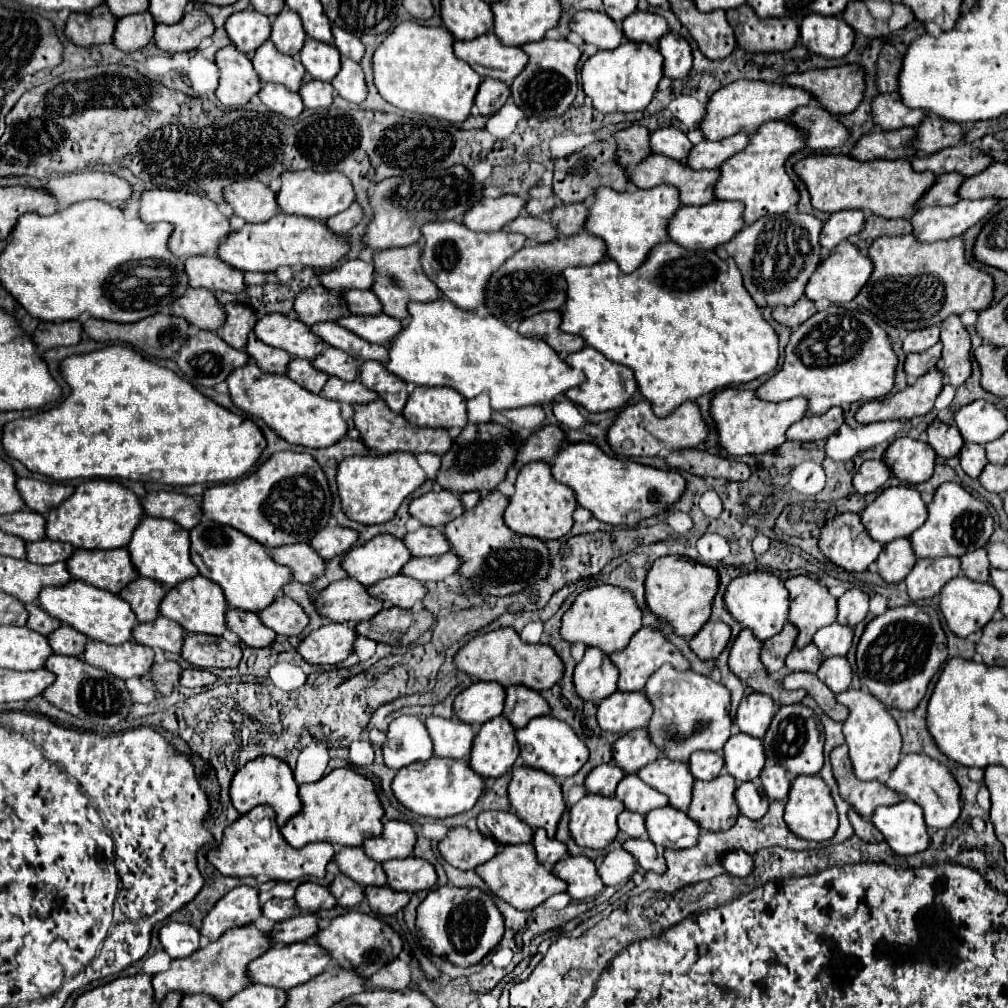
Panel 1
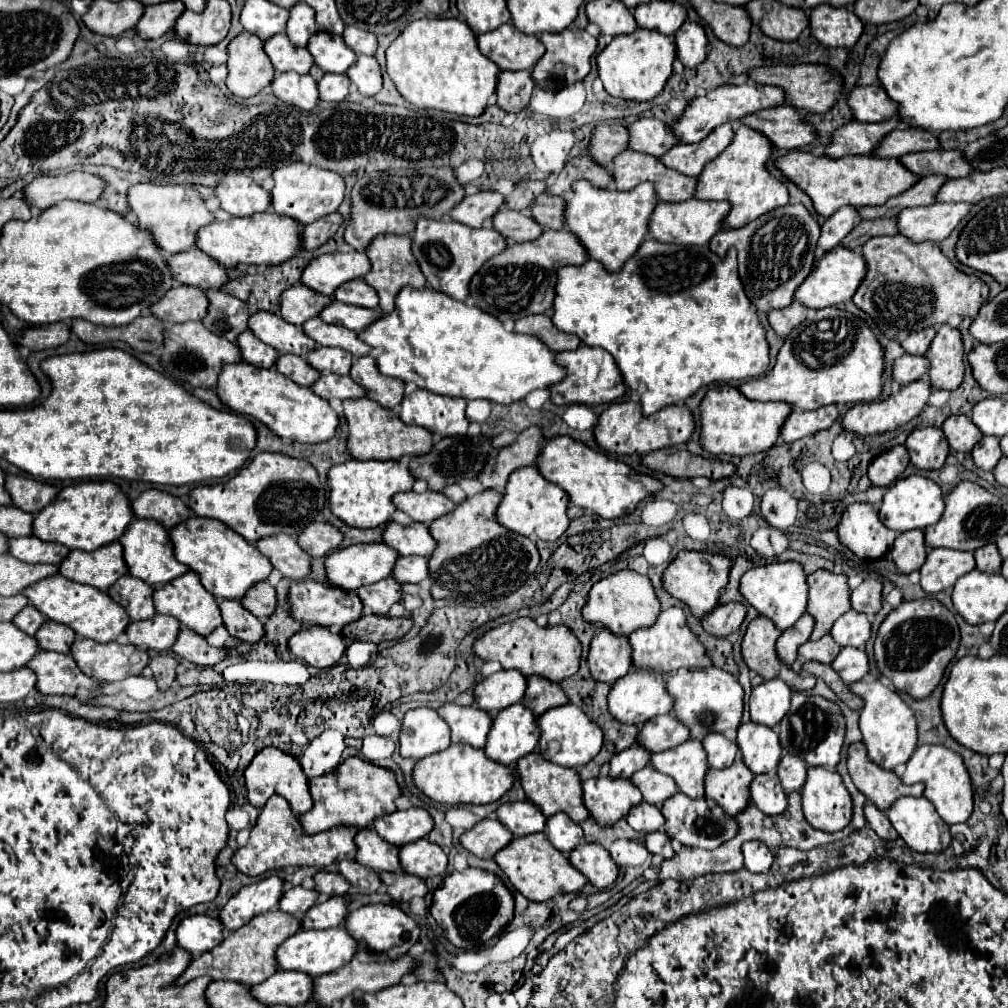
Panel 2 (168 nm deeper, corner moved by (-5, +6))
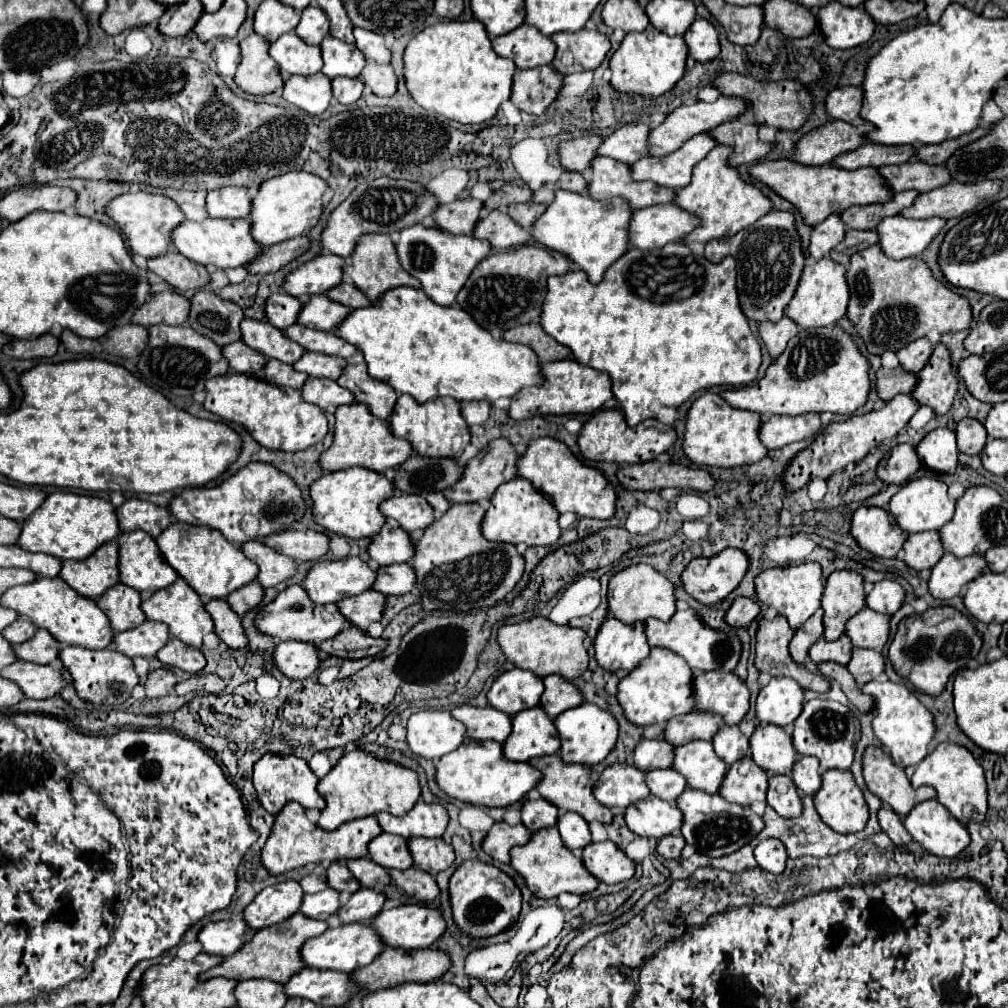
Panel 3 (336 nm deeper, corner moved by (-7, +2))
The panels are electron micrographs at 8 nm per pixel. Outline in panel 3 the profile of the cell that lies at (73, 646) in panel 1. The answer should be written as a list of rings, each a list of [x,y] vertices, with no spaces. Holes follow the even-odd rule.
[[[37,629],[35,637],[15,645],[15,655],[23,661],[31,661],[31,663],[53,663],[59,657],[59,641],[51,639],[49,631]]]

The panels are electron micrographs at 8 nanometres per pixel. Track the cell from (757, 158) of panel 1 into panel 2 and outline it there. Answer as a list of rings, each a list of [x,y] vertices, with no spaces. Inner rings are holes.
[[[735,125],[735,137],[727,145],[723,153],[719,153],[713,161],[709,161],[703,171],[697,177],[697,189],[693,193],[695,199],[705,199],[705,201],[729,201],[731,209],[727,217],[723,219],[723,225],[731,229],[745,227],[749,221],[761,217],[767,211],[773,211],[781,205],[789,203],[787,187],[771,177],[765,169],[765,161],[771,155],[771,143],[761,135],[755,133],[749,127]]]

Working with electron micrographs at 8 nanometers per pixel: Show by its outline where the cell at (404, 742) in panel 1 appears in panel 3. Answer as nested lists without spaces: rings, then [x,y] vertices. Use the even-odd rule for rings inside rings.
[[[441,709],[417,711],[407,721],[407,745],[425,759],[439,759],[455,751],[465,737],[465,727]]]

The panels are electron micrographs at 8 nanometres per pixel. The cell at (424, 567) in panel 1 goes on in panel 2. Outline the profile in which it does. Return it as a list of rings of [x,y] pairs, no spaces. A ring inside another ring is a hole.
[[[399,557],[391,575],[397,583],[419,583],[429,575],[427,557]]]

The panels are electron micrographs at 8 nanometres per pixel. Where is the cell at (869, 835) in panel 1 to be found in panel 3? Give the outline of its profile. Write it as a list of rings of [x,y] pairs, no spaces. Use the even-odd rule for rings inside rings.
[[[881,805],[877,817],[879,817],[881,831],[885,831],[895,845],[909,845],[909,843],[913,841],[911,835],[907,833],[907,829],[905,829],[903,823],[901,823],[901,817],[899,817],[891,807]]]

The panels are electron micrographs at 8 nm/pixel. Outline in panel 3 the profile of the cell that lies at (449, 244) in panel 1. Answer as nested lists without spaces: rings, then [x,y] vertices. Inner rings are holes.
[[[411,225],[401,231],[397,253],[403,269],[421,281],[421,287],[431,301],[437,305],[453,305],[471,271],[491,253],[491,245],[473,235],[451,235],[447,231],[437,231],[437,227]]]

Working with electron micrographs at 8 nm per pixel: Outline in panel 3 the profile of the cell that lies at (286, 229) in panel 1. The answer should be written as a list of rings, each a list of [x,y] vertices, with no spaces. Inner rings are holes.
[[[205,219],[201,223],[195,221],[185,221],[181,223],[173,235],[173,245],[175,249],[185,255],[187,259],[201,263],[201,265],[215,265],[219,269],[229,269],[229,267],[245,267],[263,251],[263,247],[255,247],[255,239],[251,239],[251,223],[247,219]]]

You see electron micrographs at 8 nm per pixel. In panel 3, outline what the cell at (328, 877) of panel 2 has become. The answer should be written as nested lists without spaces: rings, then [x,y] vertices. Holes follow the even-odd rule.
[[[331,865],[327,869],[327,885],[339,893],[355,893],[361,887],[345,865]]]

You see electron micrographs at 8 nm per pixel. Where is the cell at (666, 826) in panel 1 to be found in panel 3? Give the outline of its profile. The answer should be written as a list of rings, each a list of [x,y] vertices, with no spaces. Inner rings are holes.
[[[685,789],[677,799],[677,807],[683,811],[681,835],[685,843],[709,857],[723,857],[741,849],[763,829],[763,821],[759,815],[755,815],[749,807],[725,801],[721,795],[709,795],[703,791]]]

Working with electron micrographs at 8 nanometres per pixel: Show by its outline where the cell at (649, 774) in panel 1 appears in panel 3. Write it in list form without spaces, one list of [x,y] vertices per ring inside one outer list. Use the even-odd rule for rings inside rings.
[[[691,741],[687,745],[675,747],[673,771],[679,771],[687,779],[689,789],[699,789],[707,793],[717,793],[727,765],[715,755],[711,741]]]

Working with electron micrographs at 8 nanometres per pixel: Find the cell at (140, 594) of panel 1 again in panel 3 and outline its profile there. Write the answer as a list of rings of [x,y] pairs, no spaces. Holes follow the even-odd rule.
[[[117,583],[97,599],[101,611],[109,617],[115,631],[127,631],[141,625],[147,617],[141,609],[141,593],[125,583]]]

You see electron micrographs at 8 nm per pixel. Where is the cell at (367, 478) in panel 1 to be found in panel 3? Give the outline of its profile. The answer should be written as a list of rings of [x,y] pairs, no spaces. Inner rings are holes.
[[[351,467],[343,471],[325,473],[321,479],[317,479],[311,485],[315,521],[327,531],[345,535],[349,539],[377,535],[381,527],[385,525],[385,517],[379,511],[379,505],[381,501],[393,495],[395,495],[395,485],[391,483],[391,479],[387,479],[385,475],[379,475],[377,471],[363,469],[363,467]]]

